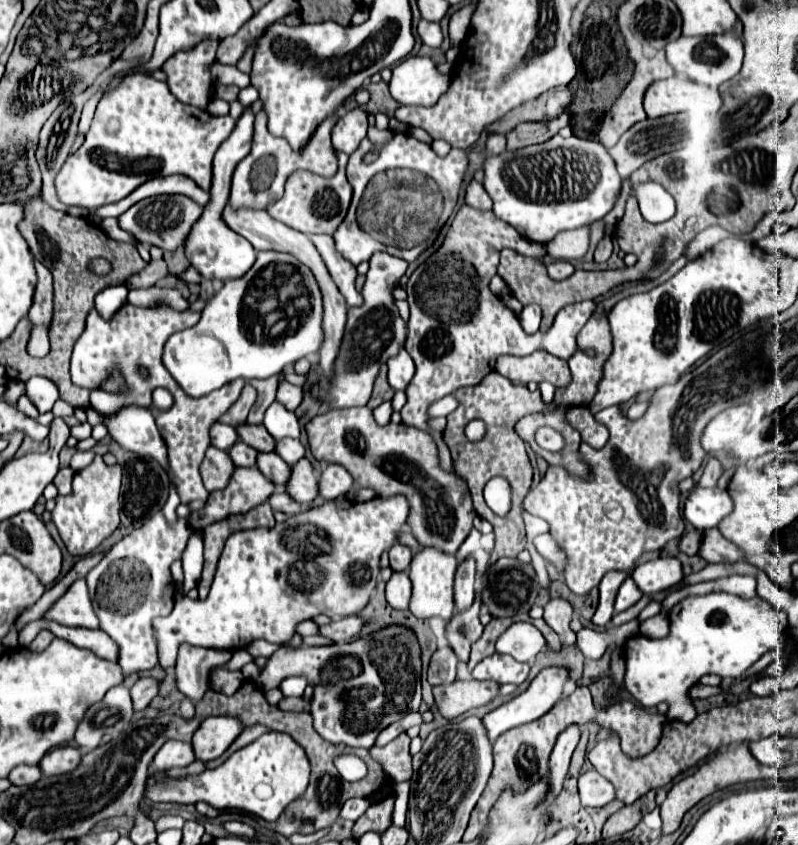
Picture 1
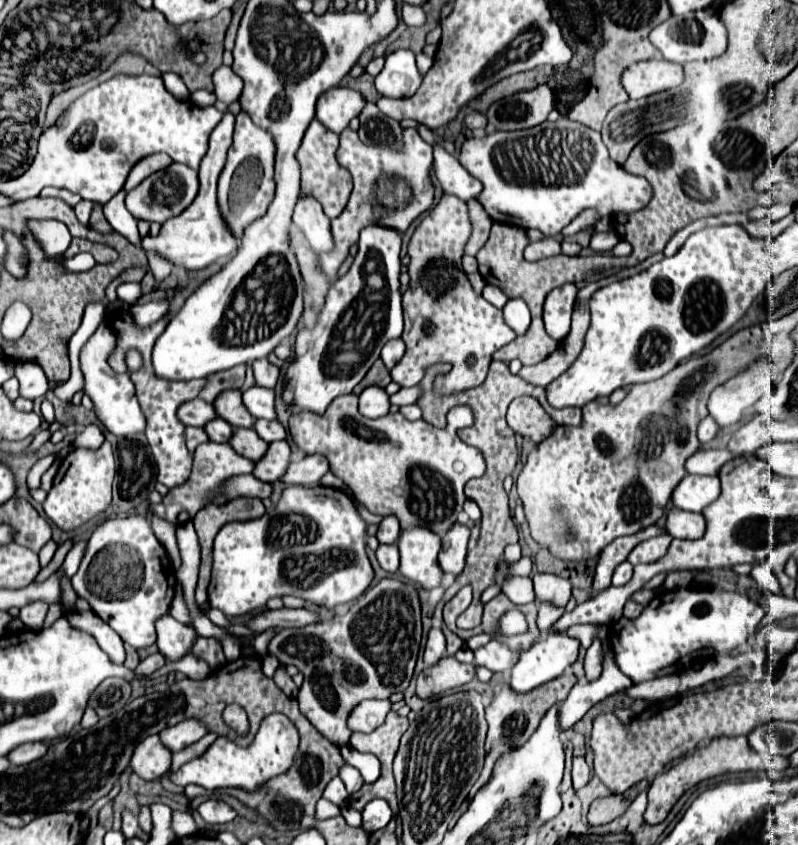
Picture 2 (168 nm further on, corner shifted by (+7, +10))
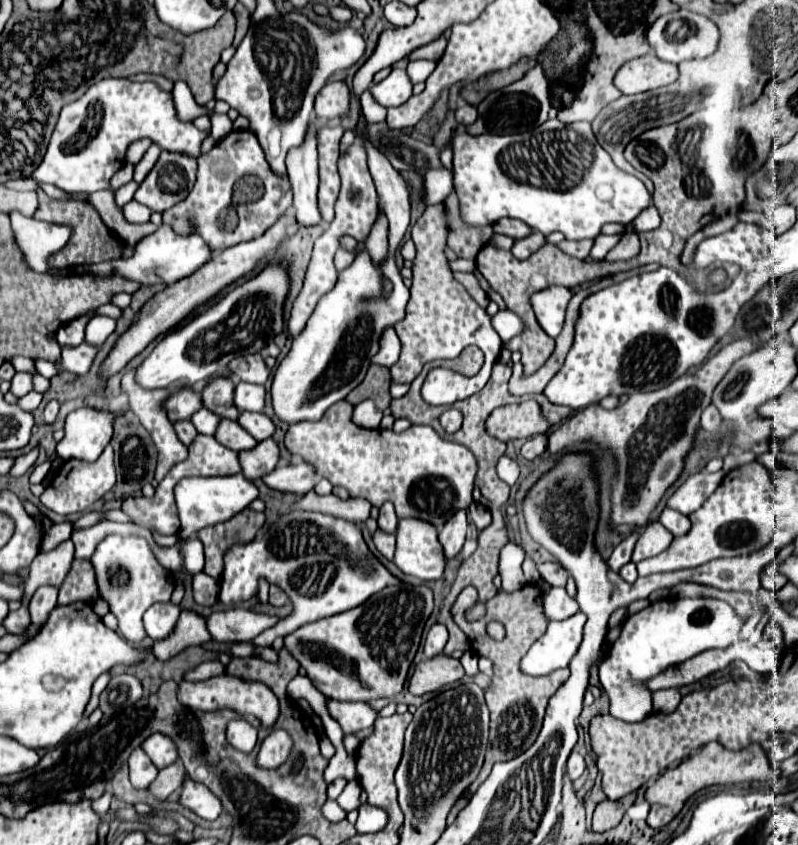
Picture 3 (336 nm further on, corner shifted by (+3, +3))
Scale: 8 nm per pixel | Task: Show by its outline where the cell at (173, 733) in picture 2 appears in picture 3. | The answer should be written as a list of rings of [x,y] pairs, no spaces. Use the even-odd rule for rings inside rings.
[[[152,734],[142,742],[142,750],[148,754],[156,768],[166,768],[176,762],[178,752],[174,750],[174,742],[164,734]]]

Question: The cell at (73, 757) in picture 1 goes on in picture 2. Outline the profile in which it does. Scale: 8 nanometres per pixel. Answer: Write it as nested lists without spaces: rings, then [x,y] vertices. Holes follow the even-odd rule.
[[[38,741],[38,743],[24,743],[22,747],[16,747],[8,755],[8,759],[10,759],[12,765],[28,765],[32,761],[42,759],[48,753],[48,749],[50,749],[48,743],[42,743],[42,741]]]

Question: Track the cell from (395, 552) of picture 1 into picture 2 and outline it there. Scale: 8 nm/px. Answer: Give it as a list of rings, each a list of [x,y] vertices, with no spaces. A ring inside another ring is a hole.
[[[384,517],[384,521],[378,527],[378,541],[384,545],[394,545],[400,537],[400,523],[394,517]]]

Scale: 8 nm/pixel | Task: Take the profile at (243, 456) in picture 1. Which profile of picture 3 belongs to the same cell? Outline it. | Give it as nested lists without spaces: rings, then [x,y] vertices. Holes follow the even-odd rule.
[[[200,408],[198,412],[194,412],[190,420],[192,420],[192,424],[196,426],[196,430],[200,434],[208,434],[208,436],[214,434],[214,430],[216,430],[216,426],[220,422],[220,418],[216,414],[212,414],[210,410],[206,410],[206,408]]]

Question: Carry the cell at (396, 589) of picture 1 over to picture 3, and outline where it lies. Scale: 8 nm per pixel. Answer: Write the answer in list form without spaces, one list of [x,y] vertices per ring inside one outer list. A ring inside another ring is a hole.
[[[380,528],[374,532],[374,544],[376,544],[376,548],[388,558],[388,560],[392,560],[394,558],[394,534],[388,534],[388,532],[382,532]]]

